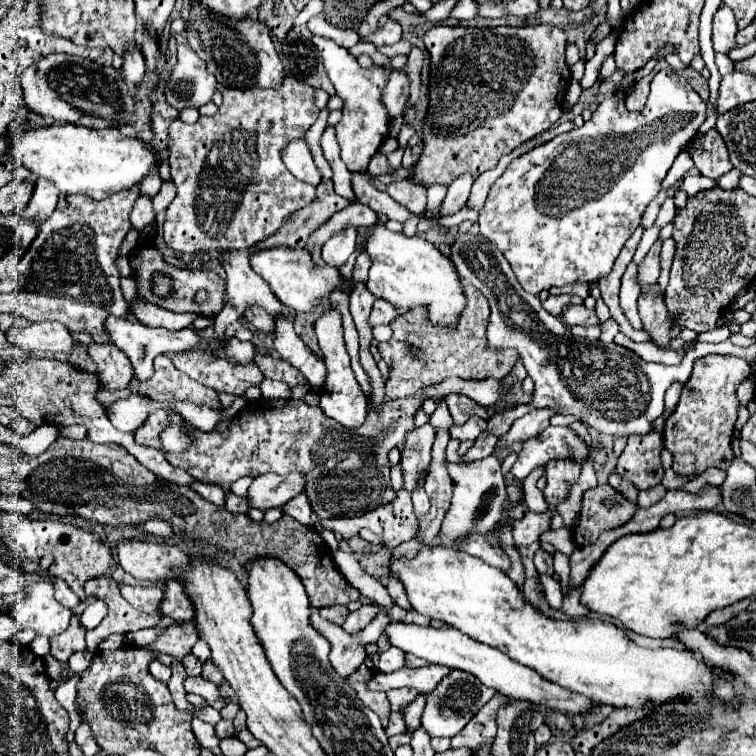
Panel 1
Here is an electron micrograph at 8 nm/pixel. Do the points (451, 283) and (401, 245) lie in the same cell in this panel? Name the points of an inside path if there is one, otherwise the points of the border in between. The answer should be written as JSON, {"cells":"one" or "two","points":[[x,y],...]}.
{"cells":"one","points":[[431,278]]}

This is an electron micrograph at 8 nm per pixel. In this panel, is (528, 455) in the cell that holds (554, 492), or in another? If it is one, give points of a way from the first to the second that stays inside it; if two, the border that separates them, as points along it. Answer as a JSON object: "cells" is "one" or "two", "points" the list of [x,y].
{"cells":"two","points":[[544,467],[545,464],[550,463],[551,460],[573,459],[576,460],[576,463],[582,463]]}

